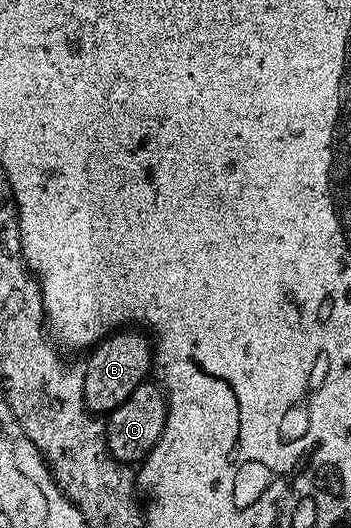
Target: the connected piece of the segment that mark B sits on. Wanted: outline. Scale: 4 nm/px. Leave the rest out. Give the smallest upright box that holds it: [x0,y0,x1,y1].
[82,330,153,414]

